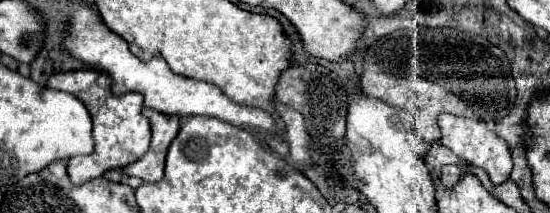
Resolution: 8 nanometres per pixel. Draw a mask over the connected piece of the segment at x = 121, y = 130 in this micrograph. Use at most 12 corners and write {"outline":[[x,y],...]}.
{"outline":[[93,69],[55,73],[47,87],[81,99],[93,153],[69,159],[73,183],[143,157],[151,129],[139,93],[114,95]]}

